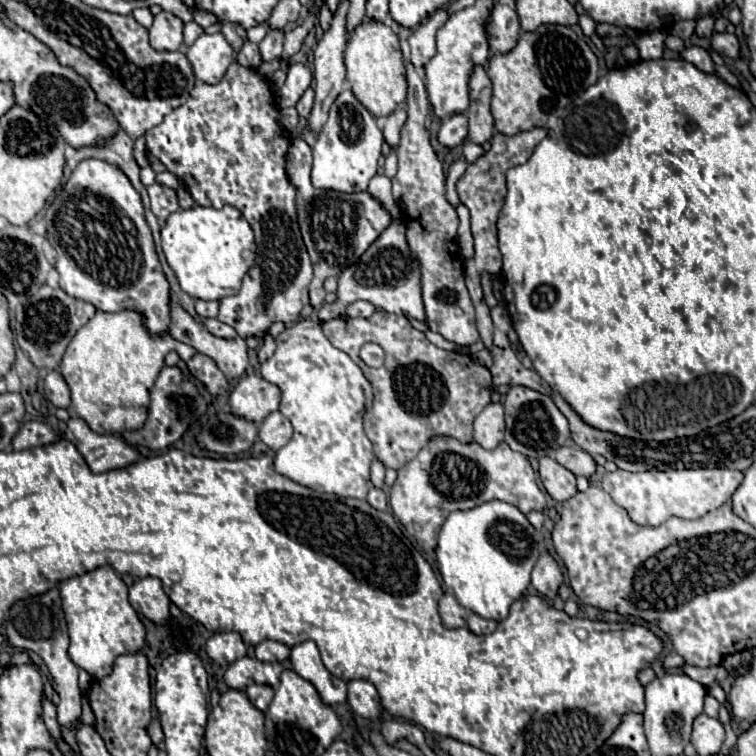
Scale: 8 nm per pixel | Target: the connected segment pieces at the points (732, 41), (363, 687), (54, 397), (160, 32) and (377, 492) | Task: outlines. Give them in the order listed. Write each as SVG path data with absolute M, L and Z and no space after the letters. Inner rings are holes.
M727 32L713 34L711 48L715 52L725 54L725 56L731 56L731 58L737 58L739 56L739 40L735 38L735 34L727 34Z
M351 680L347 684L347 702L357 714L365 718L379 716L379 696L375 686L367 680Z
M49 372L45 376L45 398L49 398L55 408L69 408L71 404L69 388L59 372Z
M159 12L149 28L149 42L155 50L179 50L183 46L183 20L171 12Z
M371 488L369 496L367 496L367 502L377 510L387 510L387 496L381 488Z

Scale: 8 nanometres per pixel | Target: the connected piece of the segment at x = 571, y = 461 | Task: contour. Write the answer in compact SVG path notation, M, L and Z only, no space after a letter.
M561 446L555 452L555 460L567 470L571 470L575 476L589 478L595 472L595 460L585 450L575 446Z

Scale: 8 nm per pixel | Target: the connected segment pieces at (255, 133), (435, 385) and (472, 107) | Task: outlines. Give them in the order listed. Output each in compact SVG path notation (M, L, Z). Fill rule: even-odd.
M233 62L219 84L197 84L189 100L165 116L159 126L151 128L145 138L151 154L157 156L171 174L177 174L189 186L189 192L199 206L205 204L205 198L213 208L233 204L255 230L257 266L245 276L239 294L219 300L219 320L233 326L241 338L263 338L273 322L285 322L287 326L297 322L301 308L309 302L307 284L313 278L313 266L297 226L297 212L293 204L295 192L285 174L285 154L291 136L277 124L277 102L271 84L265 82L255 70Z
M375 312L371 318L341 316L323 322L323 332L333 346L347 352L371 382L375 400L363 414L363 426L373 442L377 458L385 468L399 470L413 460L423 444L435 434L447 434L461 442L473 442L473 420L491 404L491 372L473 362L467 354L447 352L431 344L423 332L415 330L405 316ZM365 342L375 342L385 350L381 368L369 368L359 358Z
M481 66L473 70L469 88L471 88L471 104L467 108L469 116L467 140L481 146L493 138L495 128L495 120L491 114L491 80Z

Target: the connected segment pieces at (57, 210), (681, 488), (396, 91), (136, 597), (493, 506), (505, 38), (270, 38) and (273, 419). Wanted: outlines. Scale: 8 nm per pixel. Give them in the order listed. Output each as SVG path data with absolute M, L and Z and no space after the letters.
M87 158L73 170L61 194L53 198L45 212L47 240L57 252L55 268L59 272L59 286L73 298L85 300L103 312L119 312L133 308L143 312L145 326L151 334L163 334L169 326L169 284L157 260L151 228L145 222L139 192L131 180L111 162Z
M671 468L667 472L655 470L655 472L639 472L639 474L625 472L625 470L607 472L601 480L601 486L619 506L623 506L629 512L633 522L645 524L645 526L659 526L669 516L679 516L687 520L697 520L705 516L707 512L729 502L735 490L741 486L741 482L743 482L743 472L739 470L729 470L729 468L677 470Z
M363 22L347 40L345 48L347 82L357 100L375 116L389 116L407 100L407 70L397 34L385 24Z
M147 576L135 580L135 584L129 588L129 600L137 612L141 610L141 614L155 624L165 624L171 618L169 614L171 600L163 590L161 580L157 578Z
M491 500L471 510L451 512L439 530L439 542L435 552L437 552L437 566L441 578L455 592L459 604L477 612L479 616L501 622L509 614L511 602L517 600L529 586L529 576L539 560L541 548L537 540L537 530L531 526L527 516L519 508L503 500Z
M495 2L491 20L487 26L487 34L489 34L491 50L501 52L501 54L511 52L519 40L519 34L521 34L521 22L519 22L515 8Z
M271 30L263 38L263 42L259 44L259 52L261 52L263 62L271 62L271 60L279 58L281 52L283 52L283 32L281 30Z
M271 412L261 428L259 428L259 438L271 448L271 450L281 450L285 444L289 444L293 436L293 428L289 424L289 420L281 414L281 412Z

